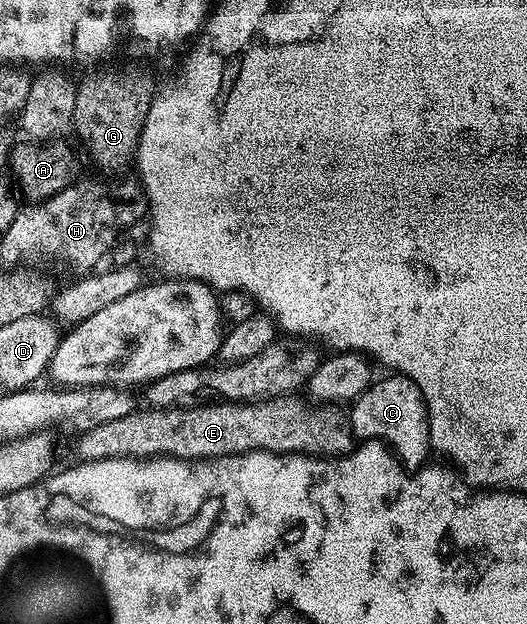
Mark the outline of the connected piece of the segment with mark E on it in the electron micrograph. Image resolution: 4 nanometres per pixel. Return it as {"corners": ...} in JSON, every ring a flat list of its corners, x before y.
{"corners":[[288,396,286,398,271,398,267,402,229,402,226,400,215,400,210,404,200,404,198,406,170,406,167,410,156,410,154,408,135,408,131,413,121,416,121,420,108,420,106,424,101,424,97,428,89,428,89,432,78,435,74,439,76,459,79,462,96,462,97,460,109,460,110,458,190,458,192,460,202,460,204,458,220,458,230,454,244,454,250,450,268,450,274,454,309,454,316,458,340,458,351,453,357,445,357,439,351,433,351,424,346,413,341,412,331,404,308,404,302,397]]}

